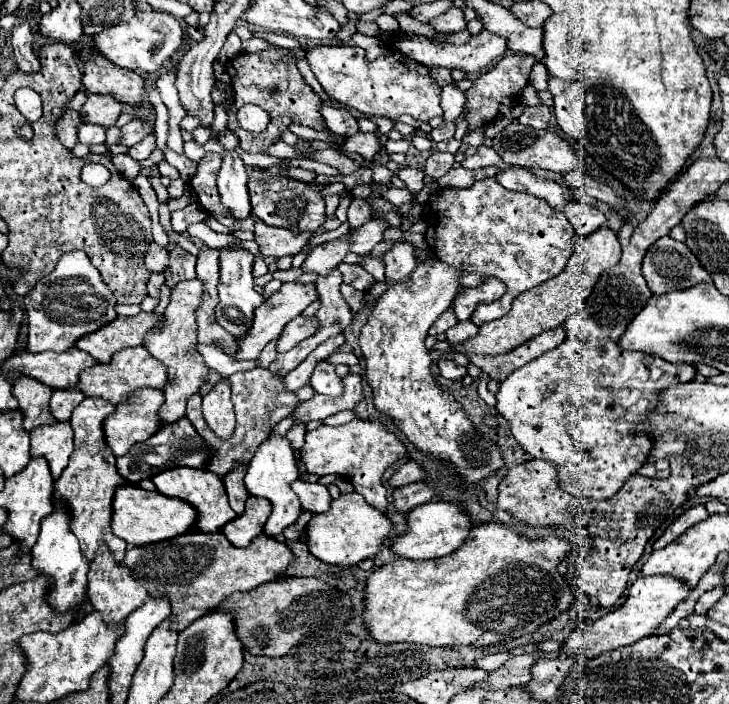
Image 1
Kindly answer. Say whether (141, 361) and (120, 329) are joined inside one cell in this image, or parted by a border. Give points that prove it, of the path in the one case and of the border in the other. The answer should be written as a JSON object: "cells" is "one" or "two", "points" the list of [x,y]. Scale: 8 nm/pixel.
{"cells":"two","points":[[99,363],[109,363],[109,360],[112,360],[112,357],[118,351],[130,347],[143,346]]}

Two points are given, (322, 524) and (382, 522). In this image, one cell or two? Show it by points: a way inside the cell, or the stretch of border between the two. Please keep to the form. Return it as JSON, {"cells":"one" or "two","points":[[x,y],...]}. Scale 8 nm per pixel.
{"cells":"one","points":[[339,521]]}

